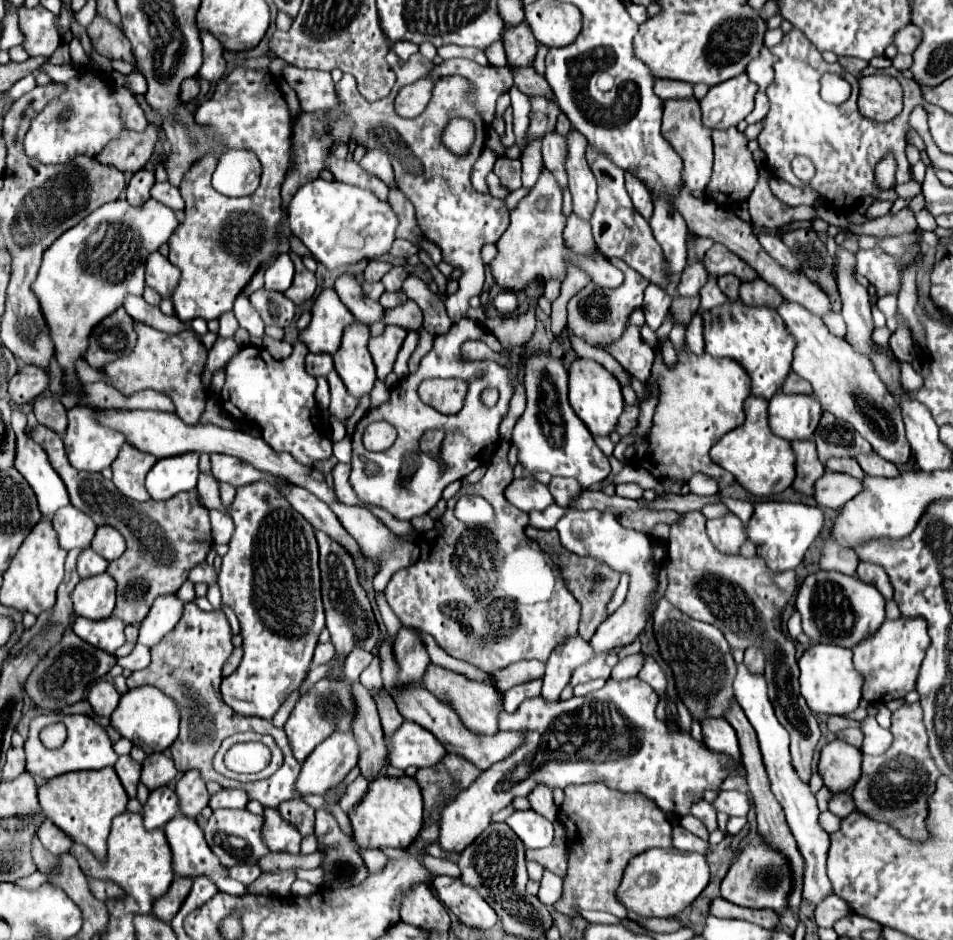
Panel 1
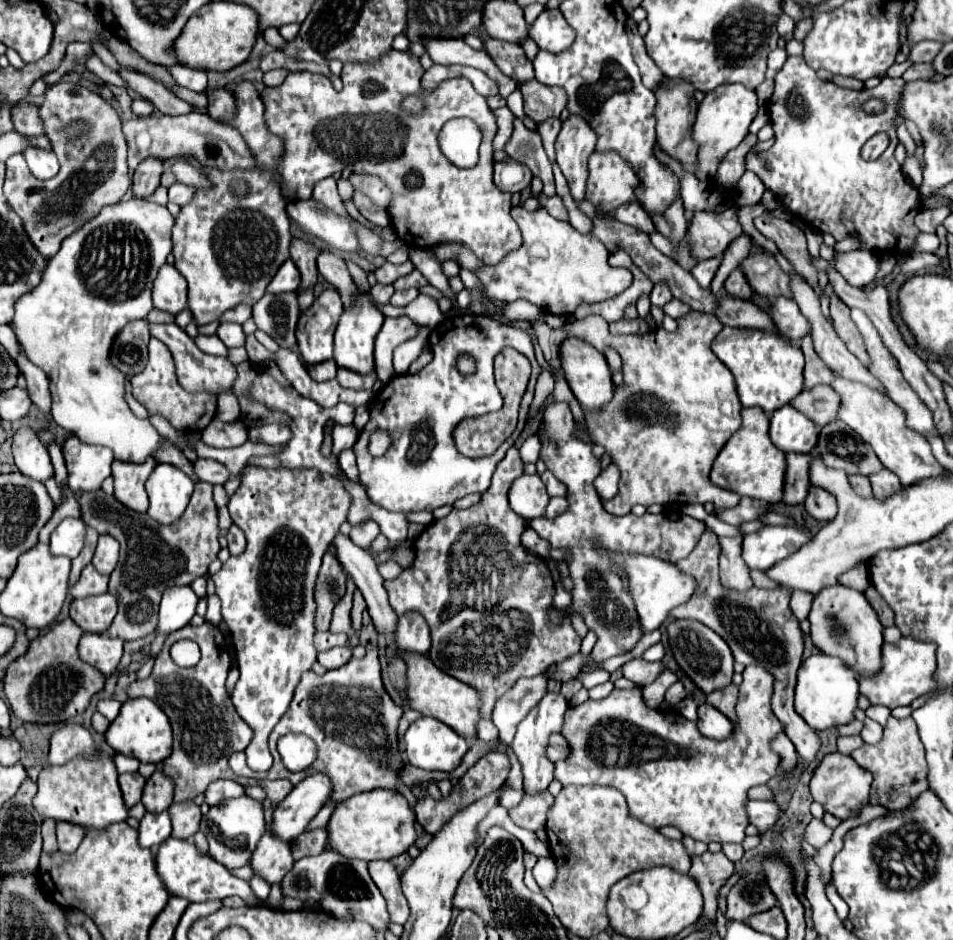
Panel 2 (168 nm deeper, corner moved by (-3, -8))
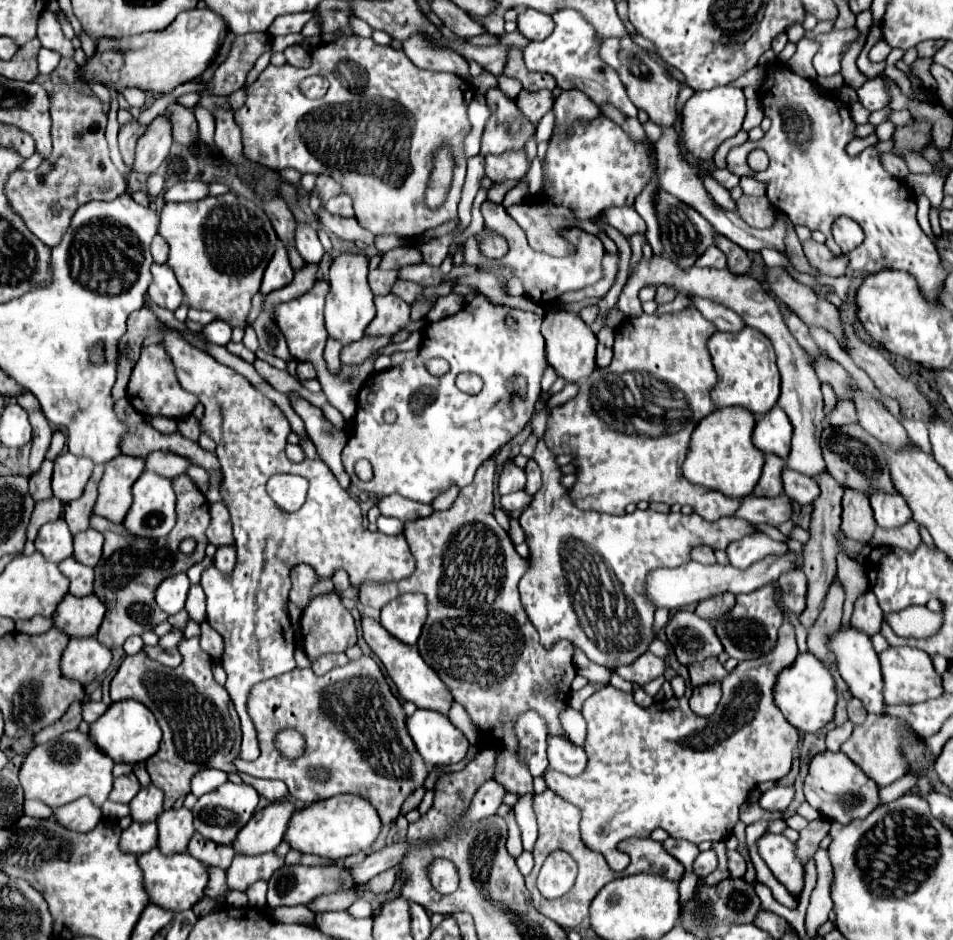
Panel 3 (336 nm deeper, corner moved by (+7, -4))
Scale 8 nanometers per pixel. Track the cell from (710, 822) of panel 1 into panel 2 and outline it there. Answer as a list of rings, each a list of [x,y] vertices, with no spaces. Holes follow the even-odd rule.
[[[721,844],[721,850],[733,862],[739,862],[739,858],[743,856],[743,846],[741,844]]]

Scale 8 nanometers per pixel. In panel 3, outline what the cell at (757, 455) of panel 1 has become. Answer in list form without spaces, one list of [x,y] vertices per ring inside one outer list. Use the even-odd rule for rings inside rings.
[[[741,406],[719,408],[705,416],[697,424],[689,442],[689,452],[681,466],[683,476],[693,484],[715,488],[733,498],[743,498],[751,494],[763,470],[763,452],[757,450],[751,442],[753,426],[755,416]]]

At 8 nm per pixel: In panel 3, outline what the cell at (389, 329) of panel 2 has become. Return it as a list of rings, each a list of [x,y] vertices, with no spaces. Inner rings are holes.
[[[395,294],[375,296],[375,308],[377,308],[377,316],[365,330],[365,334],[369,336],[383,336],[383,334],[393,336],[403,328],[411,328],[415,332],[423,326],[421,322],[415,322],[415,324],[409,322],[411,306]]]

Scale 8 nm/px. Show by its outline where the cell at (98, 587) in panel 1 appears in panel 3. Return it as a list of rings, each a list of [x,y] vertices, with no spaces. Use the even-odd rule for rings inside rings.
[[[67,594],[53,614],[53,626],[69,638],[87,638],[97,634],[103,614],[105,604],[95,594],[83,598]]]

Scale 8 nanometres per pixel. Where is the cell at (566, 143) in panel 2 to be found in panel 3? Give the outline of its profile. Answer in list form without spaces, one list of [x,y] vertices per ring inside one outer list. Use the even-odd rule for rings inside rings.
[[[563,90],[561,96],[555,100],[553,110],[559,134],[565,134],[565,130],[575,120],[589,122],[601,114],[599,106],[595,106],[595,102],[591,102],[591,98],[587,98],[587,94],[583,94],[581,90]]]

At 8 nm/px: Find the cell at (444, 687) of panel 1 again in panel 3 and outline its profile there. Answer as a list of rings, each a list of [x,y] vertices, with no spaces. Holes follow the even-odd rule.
[[[363,616],[361,618],[361,628],[363,628],[363,638],[369,644],[369,648],[375,652],[375,656],[383,662],[387,674],[391,676],[391,680],[395,682],[399,694],[405,700],[411,700],[417,708],[425,708],[425,710],[437,710],[441,714],[447,714],[451,704],[453,704],[453,696],[447,690],[447,686],[439,680],[439,676],[423,662],[423,658],[419,656],[417,646],[407,646],[403,642],[399,642],[397,638],[393,638],[391,634],[387,634],[387,630],[373,618]]]

